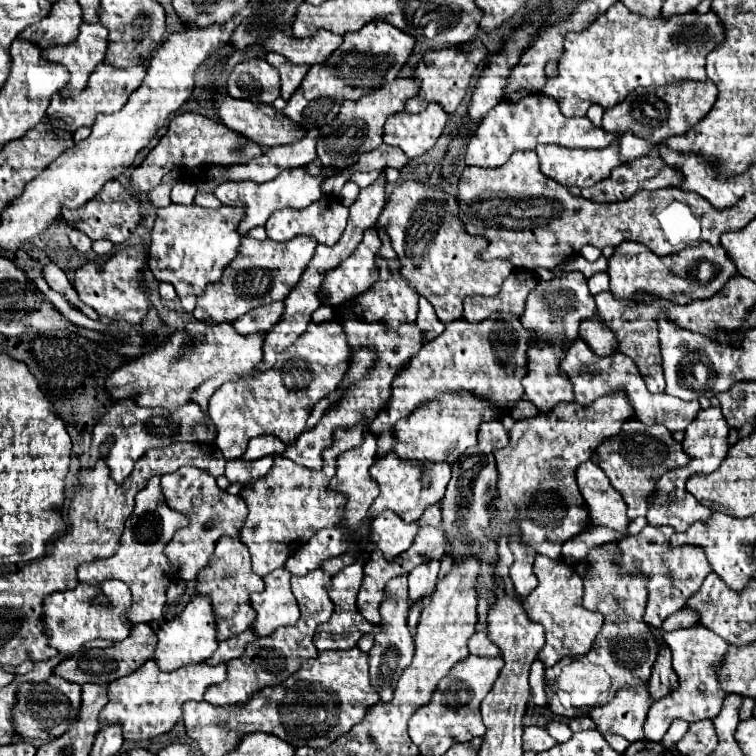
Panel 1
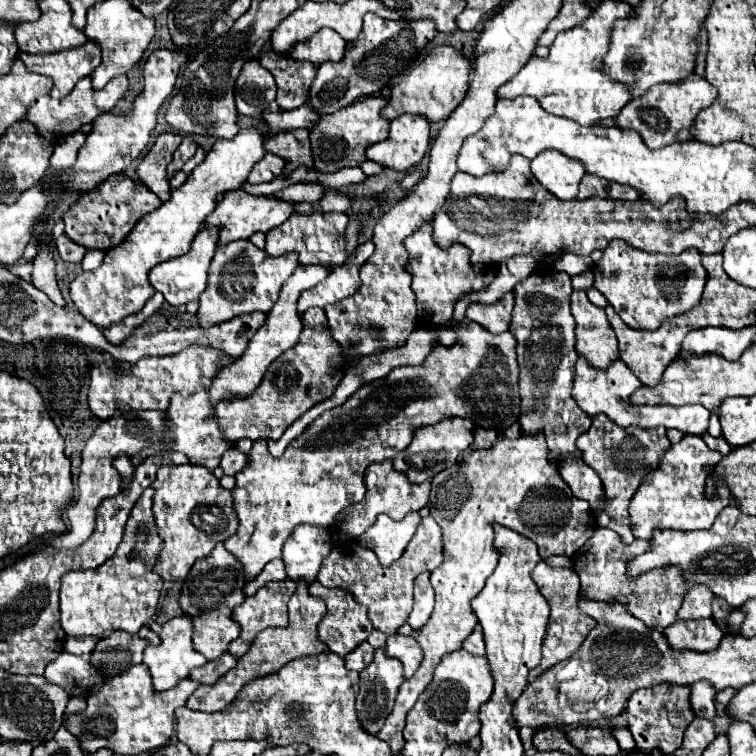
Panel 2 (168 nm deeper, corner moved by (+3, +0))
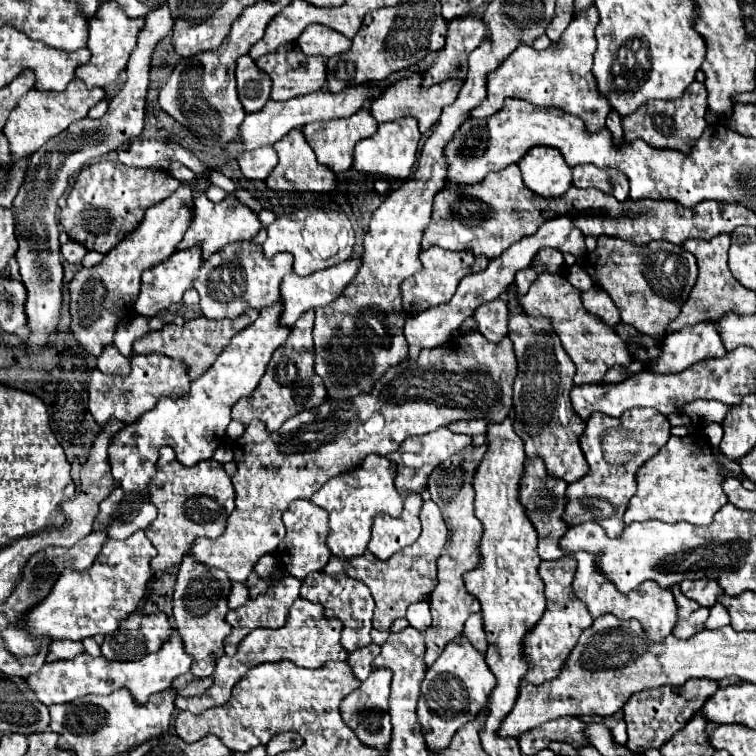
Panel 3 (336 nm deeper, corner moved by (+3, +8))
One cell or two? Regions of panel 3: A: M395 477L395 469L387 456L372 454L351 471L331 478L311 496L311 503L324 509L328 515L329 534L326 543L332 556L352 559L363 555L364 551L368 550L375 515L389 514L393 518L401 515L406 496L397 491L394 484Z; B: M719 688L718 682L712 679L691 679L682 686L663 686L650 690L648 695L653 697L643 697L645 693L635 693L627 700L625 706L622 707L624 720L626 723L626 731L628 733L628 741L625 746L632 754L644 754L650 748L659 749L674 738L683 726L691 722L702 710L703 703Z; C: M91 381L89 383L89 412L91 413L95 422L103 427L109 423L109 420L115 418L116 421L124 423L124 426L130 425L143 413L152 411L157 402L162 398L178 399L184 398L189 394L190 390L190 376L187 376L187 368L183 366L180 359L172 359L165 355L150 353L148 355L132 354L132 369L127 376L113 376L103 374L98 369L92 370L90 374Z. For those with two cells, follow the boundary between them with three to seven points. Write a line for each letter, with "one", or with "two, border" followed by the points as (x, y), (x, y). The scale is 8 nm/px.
A: one
B: one
C: one

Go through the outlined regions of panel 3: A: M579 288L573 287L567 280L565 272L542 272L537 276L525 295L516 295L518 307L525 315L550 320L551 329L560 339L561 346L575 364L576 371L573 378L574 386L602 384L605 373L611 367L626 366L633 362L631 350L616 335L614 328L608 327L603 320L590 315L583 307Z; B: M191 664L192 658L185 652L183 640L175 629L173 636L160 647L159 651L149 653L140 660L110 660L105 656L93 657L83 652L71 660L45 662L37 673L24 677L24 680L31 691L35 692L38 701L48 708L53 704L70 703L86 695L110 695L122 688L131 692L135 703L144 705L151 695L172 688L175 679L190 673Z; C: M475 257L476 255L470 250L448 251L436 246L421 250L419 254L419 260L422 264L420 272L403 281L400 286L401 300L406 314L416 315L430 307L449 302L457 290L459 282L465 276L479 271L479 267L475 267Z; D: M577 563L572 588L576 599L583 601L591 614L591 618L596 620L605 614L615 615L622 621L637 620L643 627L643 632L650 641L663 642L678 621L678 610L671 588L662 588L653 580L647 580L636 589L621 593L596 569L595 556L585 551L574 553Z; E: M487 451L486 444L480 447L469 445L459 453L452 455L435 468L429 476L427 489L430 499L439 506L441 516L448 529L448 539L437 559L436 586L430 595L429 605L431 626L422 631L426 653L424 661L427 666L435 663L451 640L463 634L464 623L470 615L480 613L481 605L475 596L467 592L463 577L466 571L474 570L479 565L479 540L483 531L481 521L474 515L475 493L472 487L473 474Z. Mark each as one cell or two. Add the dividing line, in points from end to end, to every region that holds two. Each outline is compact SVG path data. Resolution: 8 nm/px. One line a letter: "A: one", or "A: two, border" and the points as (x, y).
A: one
B: one
C: one
D: one
E: one

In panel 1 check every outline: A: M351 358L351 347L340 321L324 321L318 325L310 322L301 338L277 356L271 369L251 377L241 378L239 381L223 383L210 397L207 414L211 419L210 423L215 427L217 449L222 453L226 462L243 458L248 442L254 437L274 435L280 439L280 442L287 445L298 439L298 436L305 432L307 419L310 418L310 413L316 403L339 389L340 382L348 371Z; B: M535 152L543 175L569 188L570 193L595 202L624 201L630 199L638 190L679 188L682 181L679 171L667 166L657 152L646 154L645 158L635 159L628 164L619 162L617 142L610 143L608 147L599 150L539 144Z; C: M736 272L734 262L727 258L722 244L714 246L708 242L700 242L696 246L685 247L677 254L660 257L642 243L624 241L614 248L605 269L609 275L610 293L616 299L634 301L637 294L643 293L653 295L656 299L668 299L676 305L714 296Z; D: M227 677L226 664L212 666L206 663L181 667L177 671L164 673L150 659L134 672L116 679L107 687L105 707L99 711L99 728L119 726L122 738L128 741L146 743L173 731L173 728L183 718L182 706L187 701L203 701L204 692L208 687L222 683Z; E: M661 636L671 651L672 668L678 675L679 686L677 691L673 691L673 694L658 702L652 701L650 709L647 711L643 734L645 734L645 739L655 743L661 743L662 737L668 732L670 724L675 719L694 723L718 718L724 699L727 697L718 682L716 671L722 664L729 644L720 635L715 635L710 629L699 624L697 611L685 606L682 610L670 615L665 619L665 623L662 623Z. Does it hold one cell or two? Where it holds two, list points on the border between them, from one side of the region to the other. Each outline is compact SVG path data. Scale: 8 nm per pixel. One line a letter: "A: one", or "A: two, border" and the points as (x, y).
A: one
B: two, border (623, 164), (616, 166), (605, 178), (591, 186), (578, 187), (572, 185), (569, 188)
C: one
D: one
E: two, border (698, 624), (679, 628), (661, 632)

